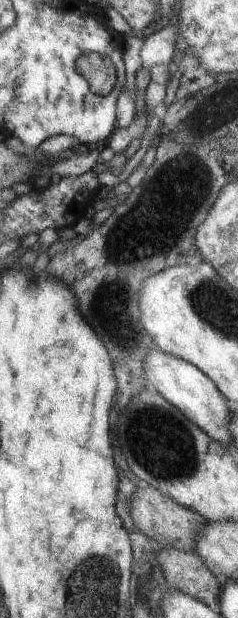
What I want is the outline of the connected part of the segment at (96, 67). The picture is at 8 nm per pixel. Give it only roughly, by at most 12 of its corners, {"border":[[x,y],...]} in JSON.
{"border":[[85,54],[77,68],[92,91],[111,94],[119,80],[116,64],[104,54]]}

